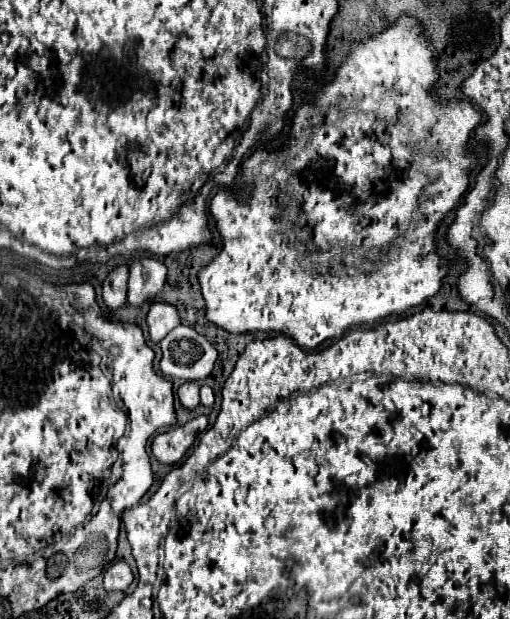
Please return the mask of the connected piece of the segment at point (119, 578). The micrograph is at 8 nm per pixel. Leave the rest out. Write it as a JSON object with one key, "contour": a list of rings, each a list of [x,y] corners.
{"contour":[[[125,562],[111,564],[103,574],[103,584],[107,592],[115,592],[115,590],[125,592],[131,586],[131,582],[133,582],[133,572]]]}

